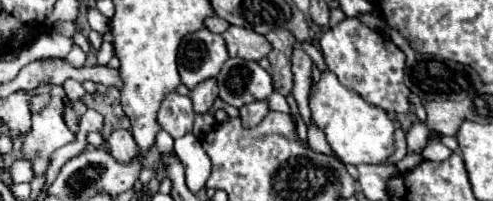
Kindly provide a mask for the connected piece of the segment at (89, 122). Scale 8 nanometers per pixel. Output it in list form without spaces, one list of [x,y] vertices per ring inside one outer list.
[[[88,108],[80,119],[80,129],[100,131],[103,128],[104,117],[95,109]]]

